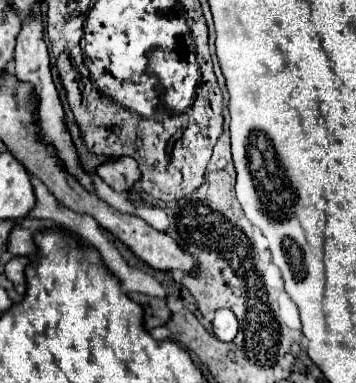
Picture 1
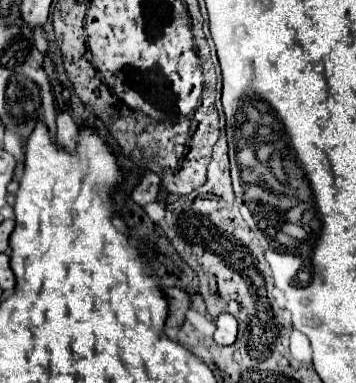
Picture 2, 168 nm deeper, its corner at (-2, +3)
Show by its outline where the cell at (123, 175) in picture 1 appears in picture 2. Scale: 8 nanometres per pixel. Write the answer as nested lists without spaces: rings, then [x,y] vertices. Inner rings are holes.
[[[148,171],[148,173],[140,179],[140,183],[132,189],[130,197],[132,197],[138,205],[146,205],[146,203],[150,203],[150,201],[156,199],[156,195],[158,195],[158,185],[160,185],[158,175],[152,173],[152,171]]]

